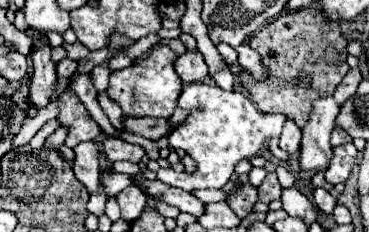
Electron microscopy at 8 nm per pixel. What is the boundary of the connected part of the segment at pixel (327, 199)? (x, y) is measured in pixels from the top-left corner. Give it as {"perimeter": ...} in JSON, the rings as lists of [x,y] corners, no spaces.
{"perimeter":[[[315,189],[313,191],[313,197],[315,197],[315,205],[323,211],[323,213],[331,213],[337,205],[337,199],[327,191],[327,189]]]}

